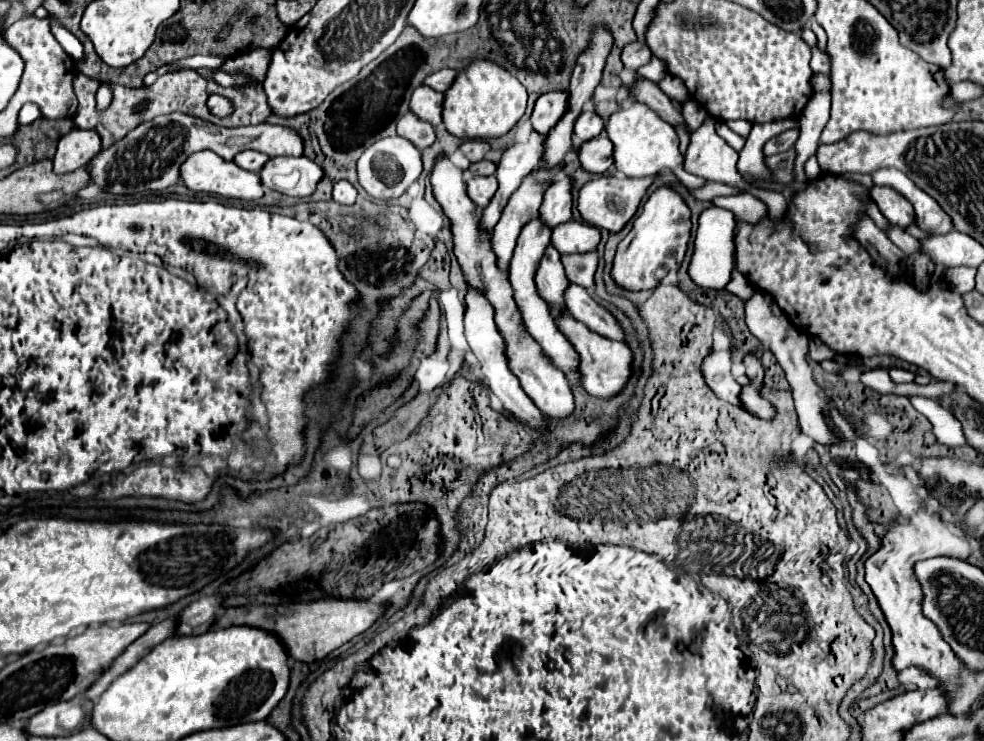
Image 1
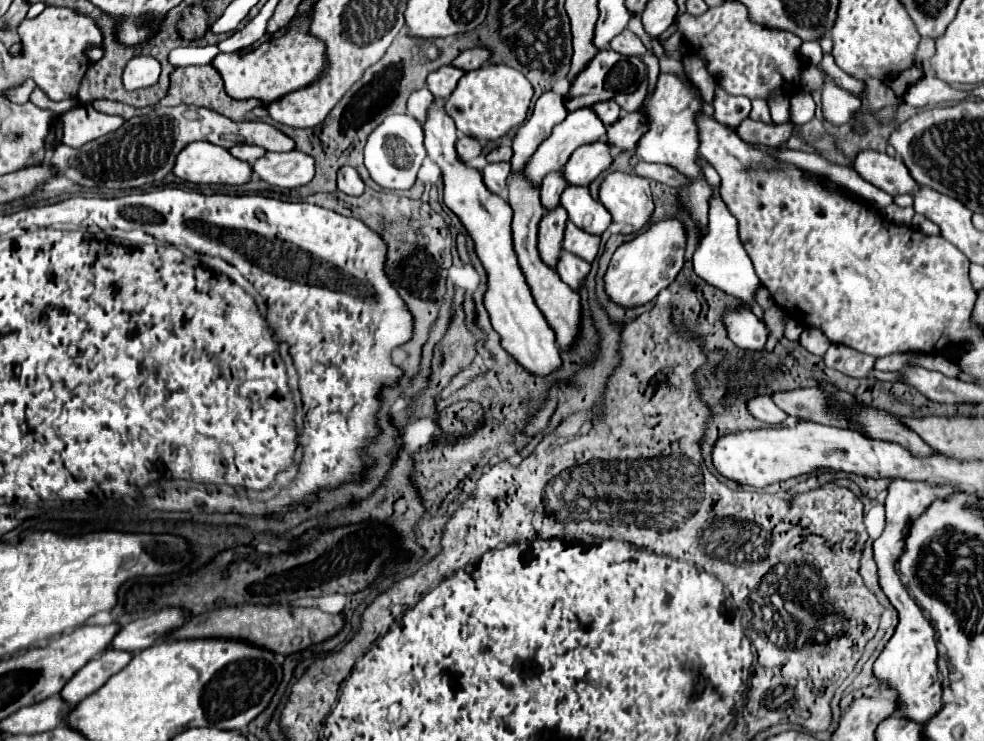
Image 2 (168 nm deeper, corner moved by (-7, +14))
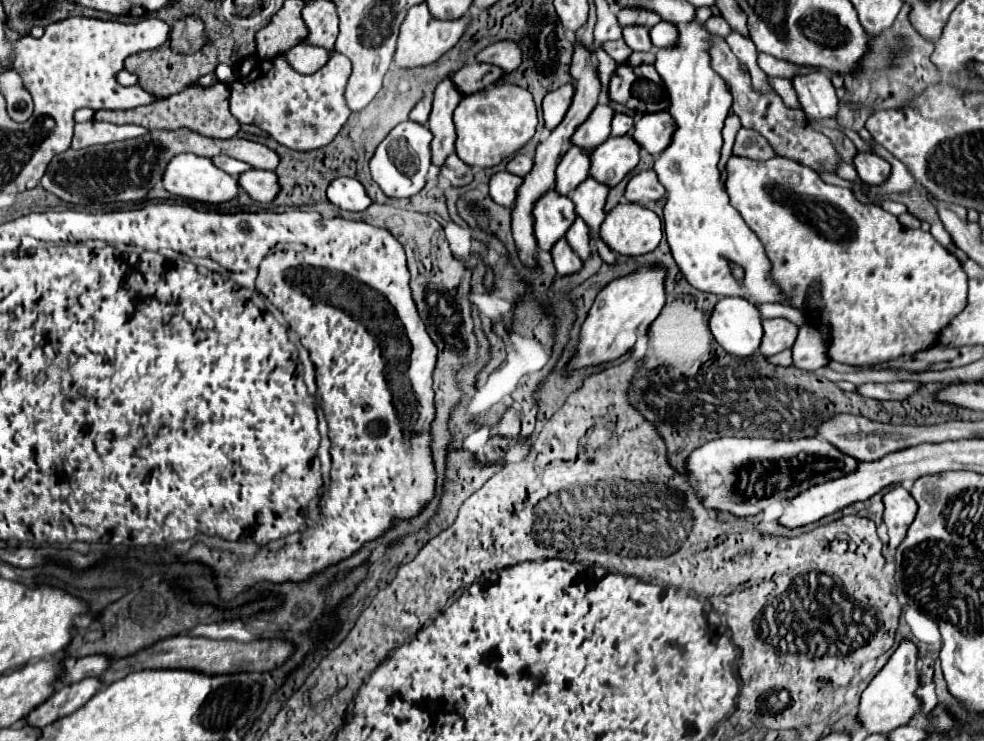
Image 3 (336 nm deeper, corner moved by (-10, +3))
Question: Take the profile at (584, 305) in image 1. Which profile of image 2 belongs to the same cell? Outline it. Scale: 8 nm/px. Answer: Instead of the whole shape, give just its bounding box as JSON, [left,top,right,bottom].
[556,250,590,290]

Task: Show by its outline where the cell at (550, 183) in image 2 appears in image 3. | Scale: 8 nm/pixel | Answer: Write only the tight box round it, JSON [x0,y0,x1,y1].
[553,147,589,195]

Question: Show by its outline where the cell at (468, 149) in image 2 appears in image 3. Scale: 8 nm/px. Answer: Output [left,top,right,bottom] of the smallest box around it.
[441,153,473,185]

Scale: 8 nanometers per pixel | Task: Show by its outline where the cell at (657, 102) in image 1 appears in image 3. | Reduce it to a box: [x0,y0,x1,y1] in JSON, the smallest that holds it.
[725,155,967,365]

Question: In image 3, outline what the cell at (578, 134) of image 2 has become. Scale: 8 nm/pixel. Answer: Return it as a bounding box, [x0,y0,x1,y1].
[571,105,613,153]

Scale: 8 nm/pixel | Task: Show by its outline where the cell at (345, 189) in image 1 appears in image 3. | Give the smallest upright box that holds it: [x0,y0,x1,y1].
[327,177,371,211]

